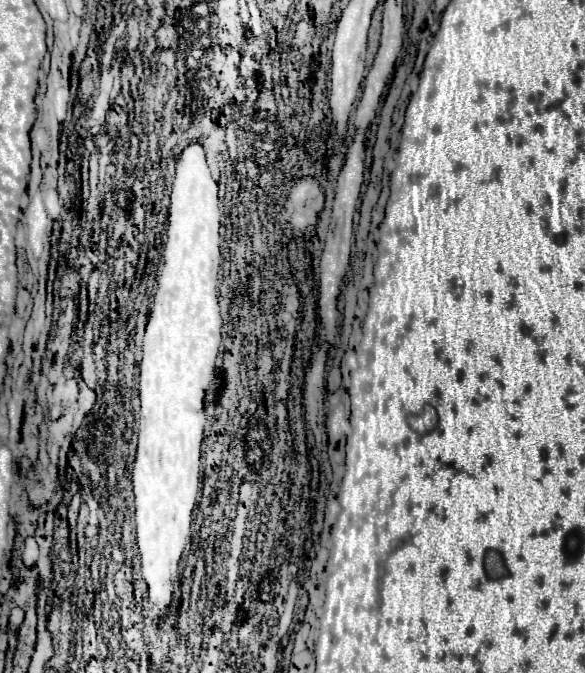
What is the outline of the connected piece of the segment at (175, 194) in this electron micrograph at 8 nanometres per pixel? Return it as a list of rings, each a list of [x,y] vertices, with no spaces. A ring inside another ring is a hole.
[[[198,139],[188,141],[188,145],[182,149],[182,153],[180,153],[180,157],[176,161],[176,175],[174,175],[170,207],[168,207],[168,239],[166,239],[166,245],[164,245],[162,259],[164,259],[164,265],[162,265],[160,277],[158,277],[156,295],[154,295],[154,303],[152,303],[152,309],[150,309],[150,315],[148,315],[144,341],[142,341],[142,361],[140,361],[140,433],[138,433],[136,459],[134,461],[134,469],[132,469],[132,485],[134,497],[136,497],[136,545],[138,545],[138,559],[134,561],[134,575],[136,575],[134,591],[136,593],[144,593],[144,598],[150,598],[149,602],[142,602],[144,603],[144,617],[148,616],[153,621],[158,621],[157,623],[163,621],[167,616],[168,605],[172,601],[174,581],[178,577],[178,563],[180,563],[182,551],[186,547],[190,547],[191,544],[192,526],[195,517],[194,507],[202,494],[204,480],[204,464],[201,460],[202,443],[205,438],[204,427],[207,423],[204,398],[208,383],[214,377],[214,361],[216,361],[216,355],[218,355],[220,331],[222,331],[222,317],[220,317],[218,291],[216,291],[216,279],[218,279],[220,261],[222,261],[220,259],[218,183],[210,175],[210,167],[208,167],[208,161],[206,161],[206,151],[204,151],[204,145]]]

